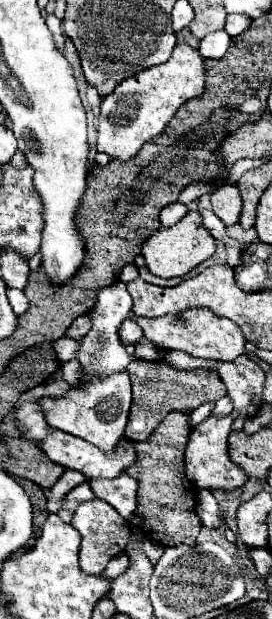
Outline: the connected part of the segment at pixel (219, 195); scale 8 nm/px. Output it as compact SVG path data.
M222 185L218 187L212 195L212 211L226 223L226 225L234 225L240 219L240 211L242 211L242 199L240 199L240 191L236 185Z

